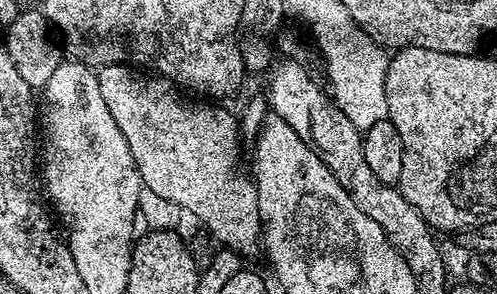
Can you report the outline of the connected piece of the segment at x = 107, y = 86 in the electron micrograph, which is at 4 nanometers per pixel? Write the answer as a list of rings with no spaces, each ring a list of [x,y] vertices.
[[[119,64],[116,66],[103,66],[97,71],[98,83],[100,84],[100,92],[104,95],[104,102],[108,104],[108,112],[112,112],[112,120],[116,120],[116,124],[120,127],[120,132],[124,132],[124,140],[128,140],[128,148],[132,148],[132,160],[136,160],[136,168],[138,175],[142,178],[142,184],[145,189],[156,192],[160,196],[166,197],[167,200],[172,200],[172,204],[190,210],[203,222],[205,229],[223,247],[237,250],[239,255],[247,256],[254,249],[259,249],[260,239],[264,234],[264,227],[262,225],[262,217],[260,216],[260,208],[258,207],[258,188],[253,177],[245,178],[244,175],[238,171],[238,157],[241,156],[242,150],[238,147],[238,138],[240,139],[240,122],[237,117],[234,118],[225,110],[222,104],[212,104],[216,106],[209,106],[211,104],[206,100],[196,100],[200,102],[189,102],[188,99],[182,98],[183,91],[179,89],[173,82],[167,78],[159,76],[151,76],[149,73],[143,72],[141,69],[135,68],[129,64]]]

